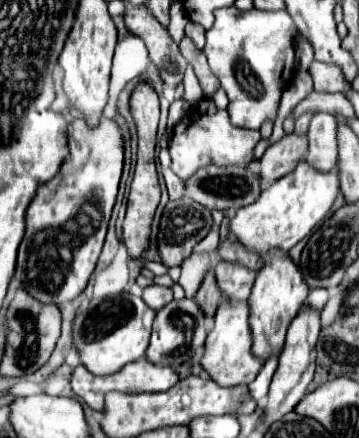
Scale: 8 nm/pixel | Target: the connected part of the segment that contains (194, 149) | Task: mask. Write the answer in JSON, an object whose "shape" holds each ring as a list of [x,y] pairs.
{"shape":[[[201,99],[195,105],[195,115],[185,115],[173,131],[173,137],[169,141],[169,153],[173,159],[171,169],[177,177],[187,181],[205,165],[247,167],[255,159],[253,153],[255,153],[255,145],[259,143],[259,139],[261,139],[259,131],[233,127],[229,123],[229,113],[225,109],[217,109],[213,99]]]}

